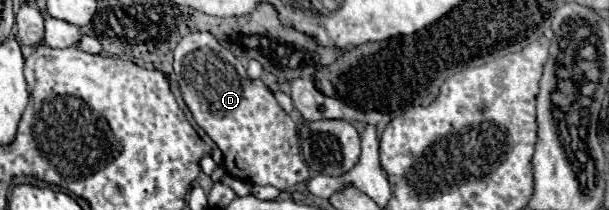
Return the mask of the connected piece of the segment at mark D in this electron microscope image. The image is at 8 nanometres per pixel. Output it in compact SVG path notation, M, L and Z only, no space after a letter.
M209 32L187 34L175 48L175 78L197 124L223 152L225 172L247 184L271 184L287 190L309 178L301 160L297 126L261 80L251 80L243 64L223 50Z

